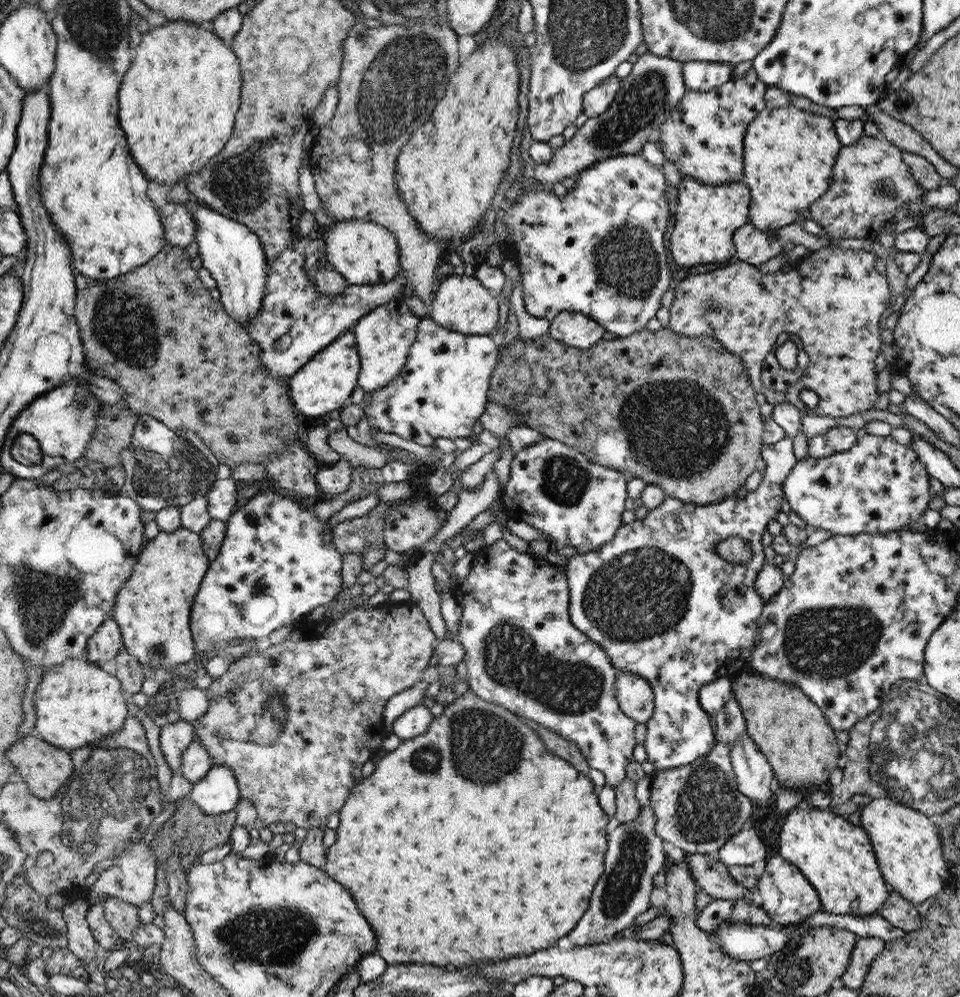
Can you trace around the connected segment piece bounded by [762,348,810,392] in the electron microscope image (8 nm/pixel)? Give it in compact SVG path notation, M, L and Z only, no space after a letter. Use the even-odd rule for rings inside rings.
M800 348L797 359L798 366L794 370L786 370L775 358L775 350L770 351L765 358L764 373L762 374L763 384L766 385L766 388L776 392L785 392L791 385L796 385L807 370L810 357L806 351Z

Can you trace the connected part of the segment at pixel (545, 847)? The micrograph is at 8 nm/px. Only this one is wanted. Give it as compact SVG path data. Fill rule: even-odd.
M472 691L466 692L446 706L441 716L436 716L428 730L411 740L402 741L400 746L382 756L374 771L364 777L360 785L354 786L345 806L340 812L340 826L332 846L328 847L322 869L344 886L354 890L362 914L374 922L378 930L377 954L387 965L408 962L430 962L436 966L466 966L480 962L496 962L512 956L529 956L539 950L556 945L556 940L567 936L591 904L590 894L594 884L600 880L604 870L606 852L606 824L609 816L600 808L592 782L582 772L561 756L544 754L545 742L512 711L478 698Z

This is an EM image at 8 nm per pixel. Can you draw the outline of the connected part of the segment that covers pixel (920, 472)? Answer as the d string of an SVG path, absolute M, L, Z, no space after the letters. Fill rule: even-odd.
M865 435L852 449L824 458L798 460L782 486L791 511L809 525L809 529L830 531L833 535L886 534L908 529L923 516L930 494L930 476L912 446L898 444L890 435Z

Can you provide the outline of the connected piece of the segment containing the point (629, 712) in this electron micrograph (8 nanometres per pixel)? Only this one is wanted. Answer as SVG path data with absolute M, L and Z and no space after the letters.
M620 670L614 686L622 713L638 723L646 724L654 714L654 698L650 683L637 674Z

